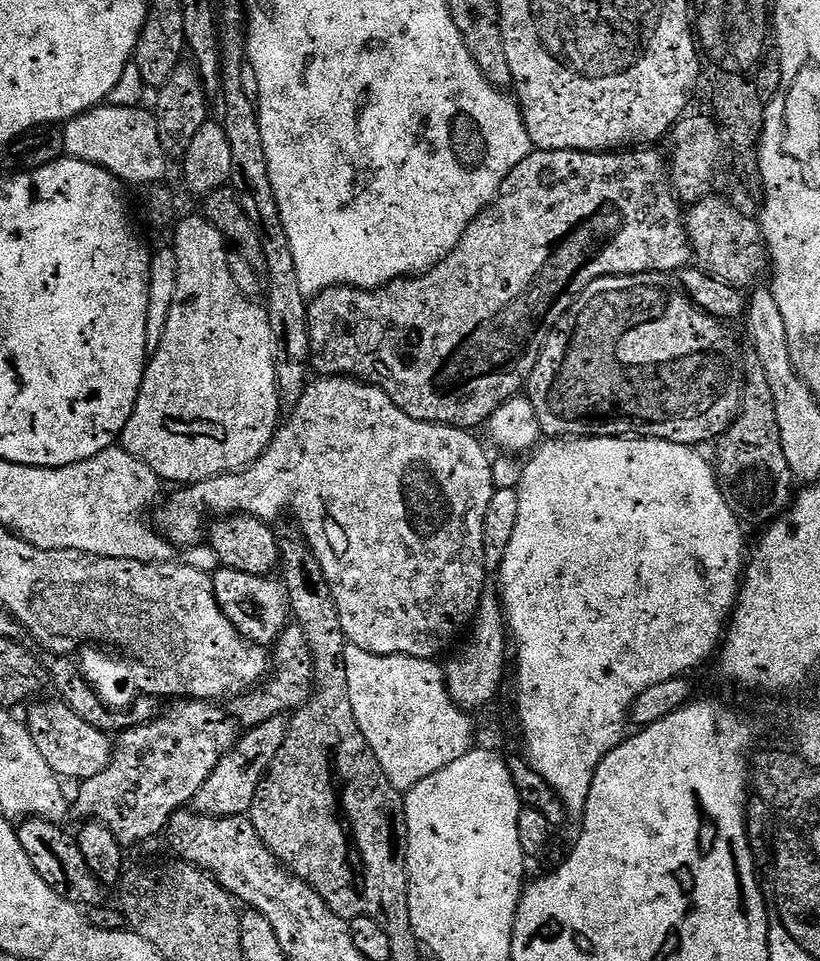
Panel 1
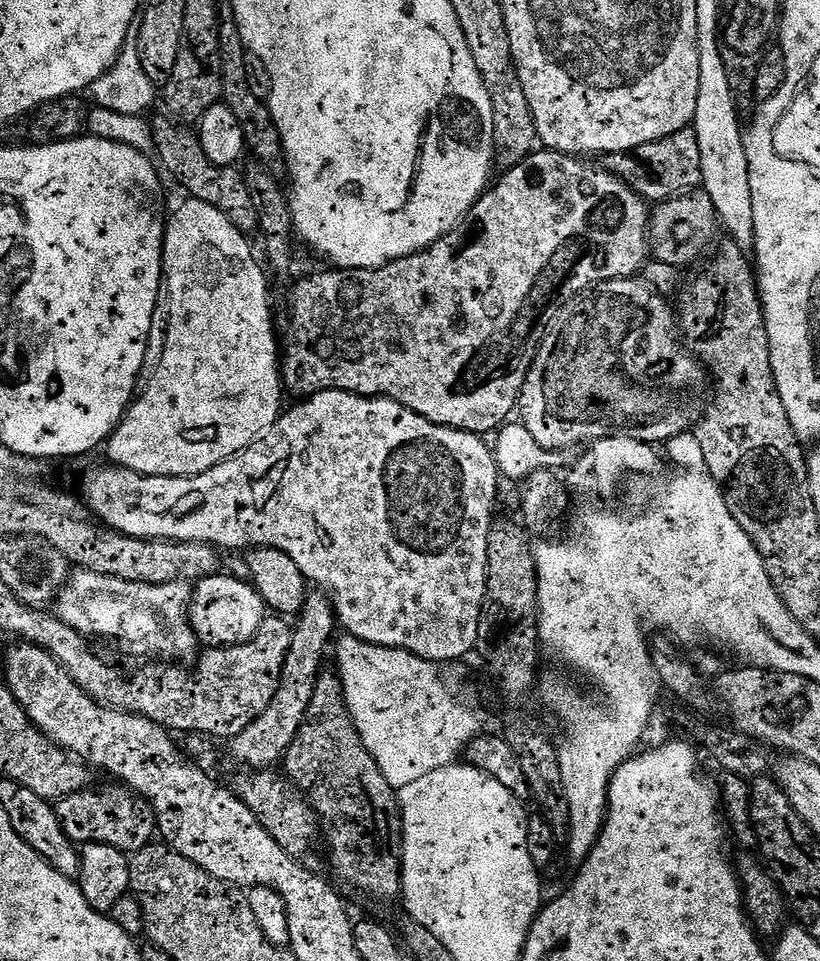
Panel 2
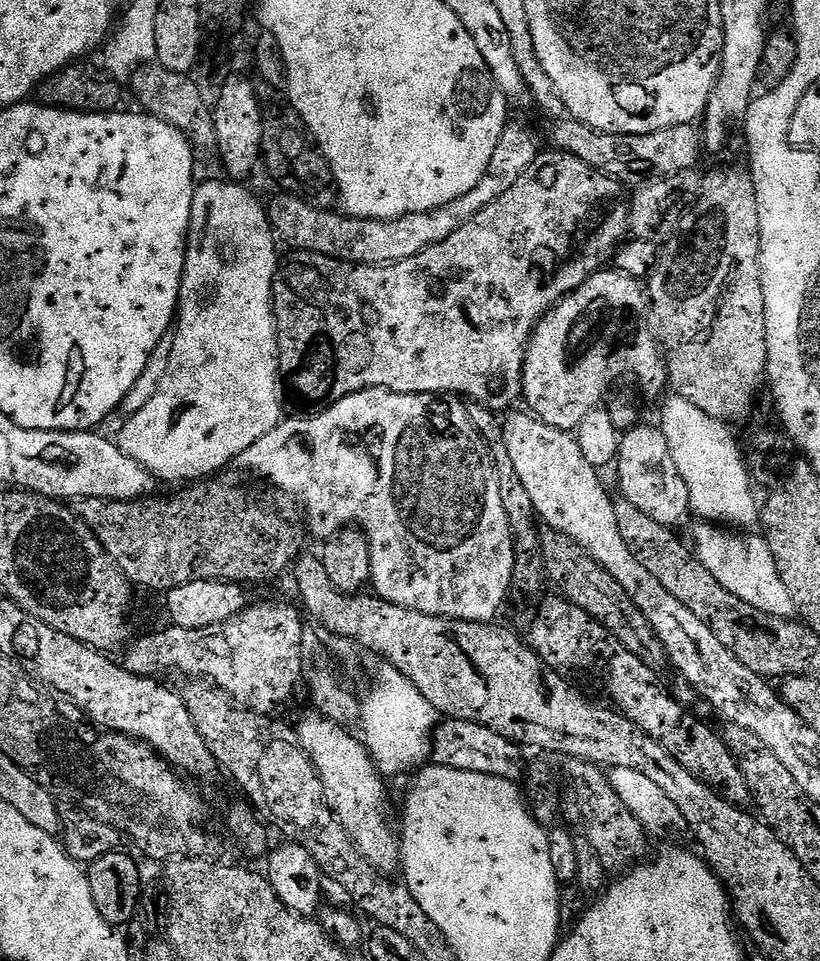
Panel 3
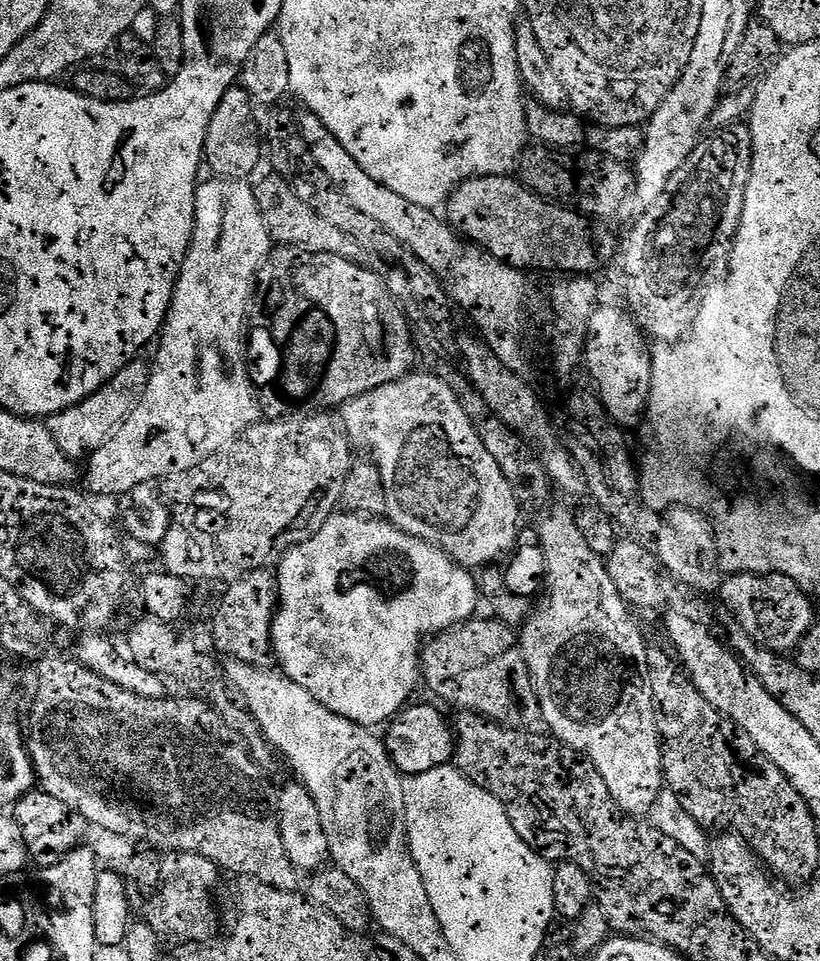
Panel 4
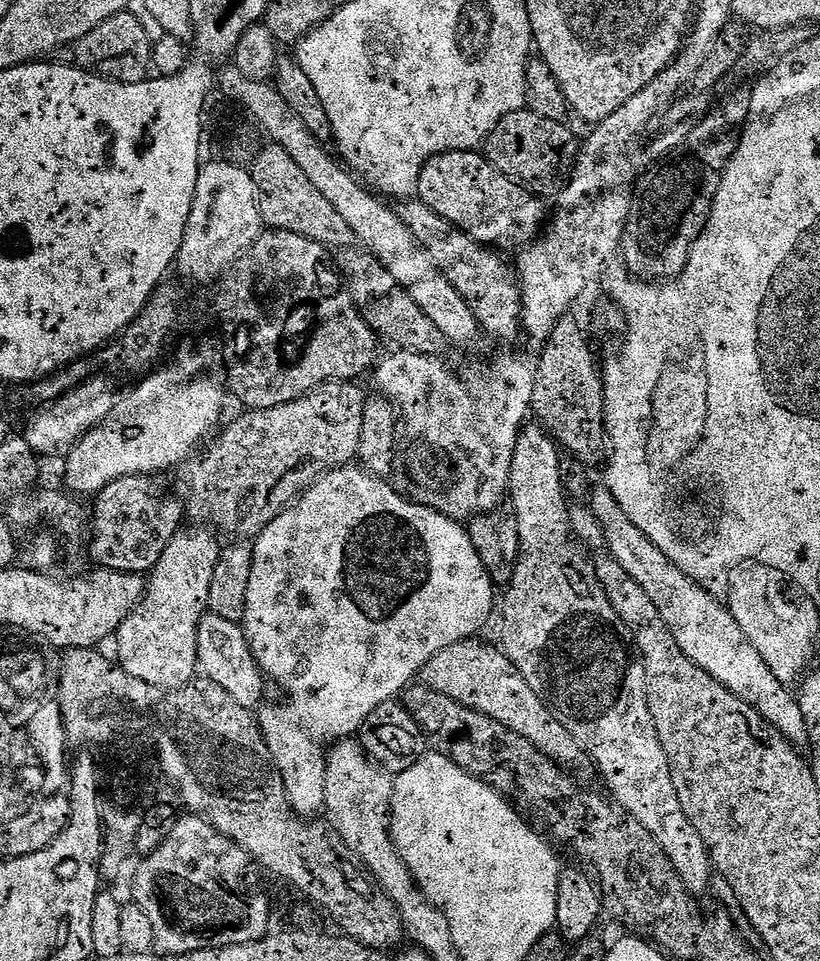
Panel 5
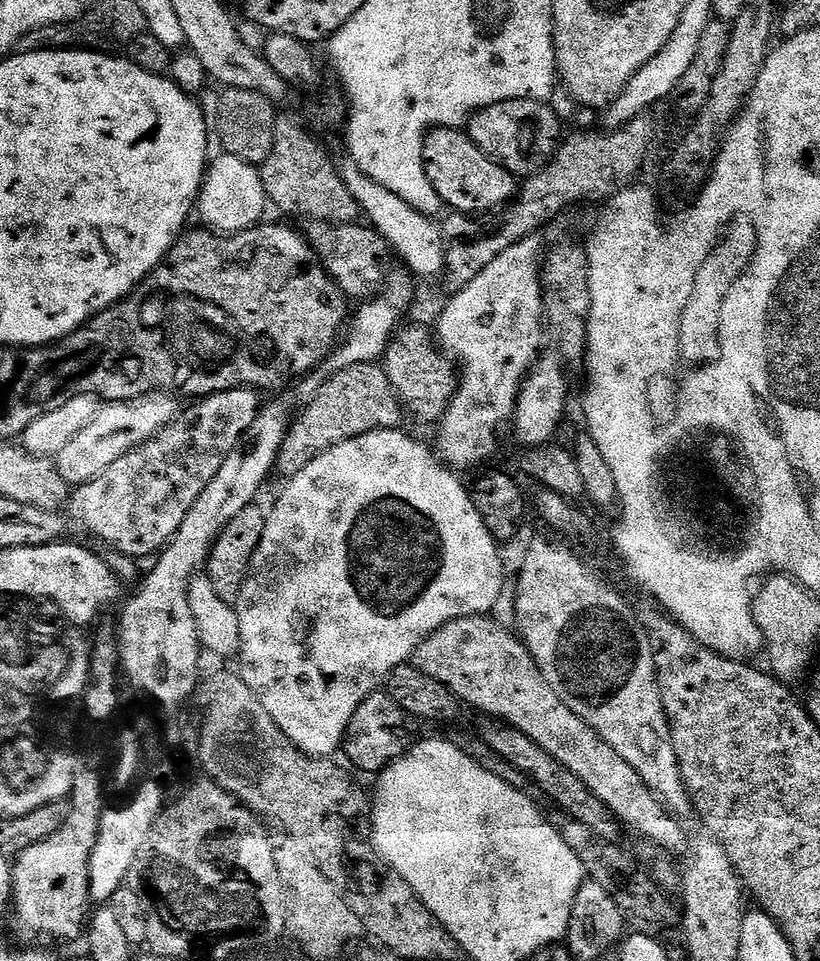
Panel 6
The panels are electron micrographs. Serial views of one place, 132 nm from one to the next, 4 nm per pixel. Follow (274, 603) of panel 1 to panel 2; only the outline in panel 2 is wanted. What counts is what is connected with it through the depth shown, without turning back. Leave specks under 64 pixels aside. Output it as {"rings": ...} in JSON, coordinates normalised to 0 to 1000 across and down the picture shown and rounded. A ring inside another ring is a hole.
{"rings":[[[249,599],[237,608],[232,625],[232,647],[245,663],[255,662],[256,665],[268,669],[265,671],[276,672],[271,670],[290,670],[295,666],[302,668],[312,662],[324,642],[324,630],[312,609],[301,602],[298,604],[291,604],[288,599]]]}

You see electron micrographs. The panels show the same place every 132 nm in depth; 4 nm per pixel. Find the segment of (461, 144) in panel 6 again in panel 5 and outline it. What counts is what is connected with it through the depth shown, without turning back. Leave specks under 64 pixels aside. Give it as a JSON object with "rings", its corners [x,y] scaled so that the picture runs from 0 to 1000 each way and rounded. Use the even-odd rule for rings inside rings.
{"rings":[[[580,156],[546,157],[527,162],[512,179],[509,203],[576,250],[607,260],[643,257],[660,245],[668,229],[668,222],[661,217],[656,205],[607,178]]]}

